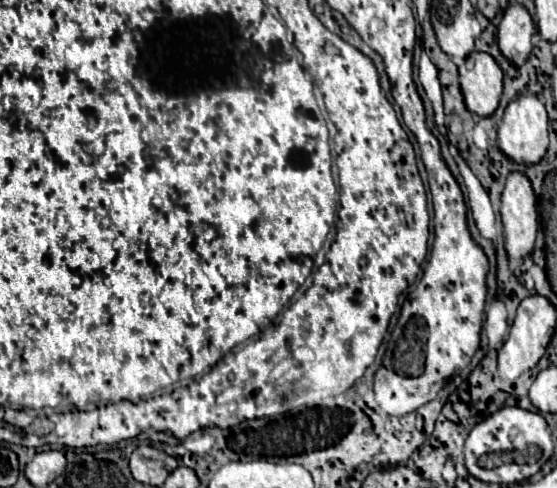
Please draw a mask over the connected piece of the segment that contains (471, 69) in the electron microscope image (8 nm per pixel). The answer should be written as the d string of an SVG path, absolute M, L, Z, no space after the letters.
M472 52L460 66L460 88L466 108L480 118L488 118L500 104L502 70L490 54Z

